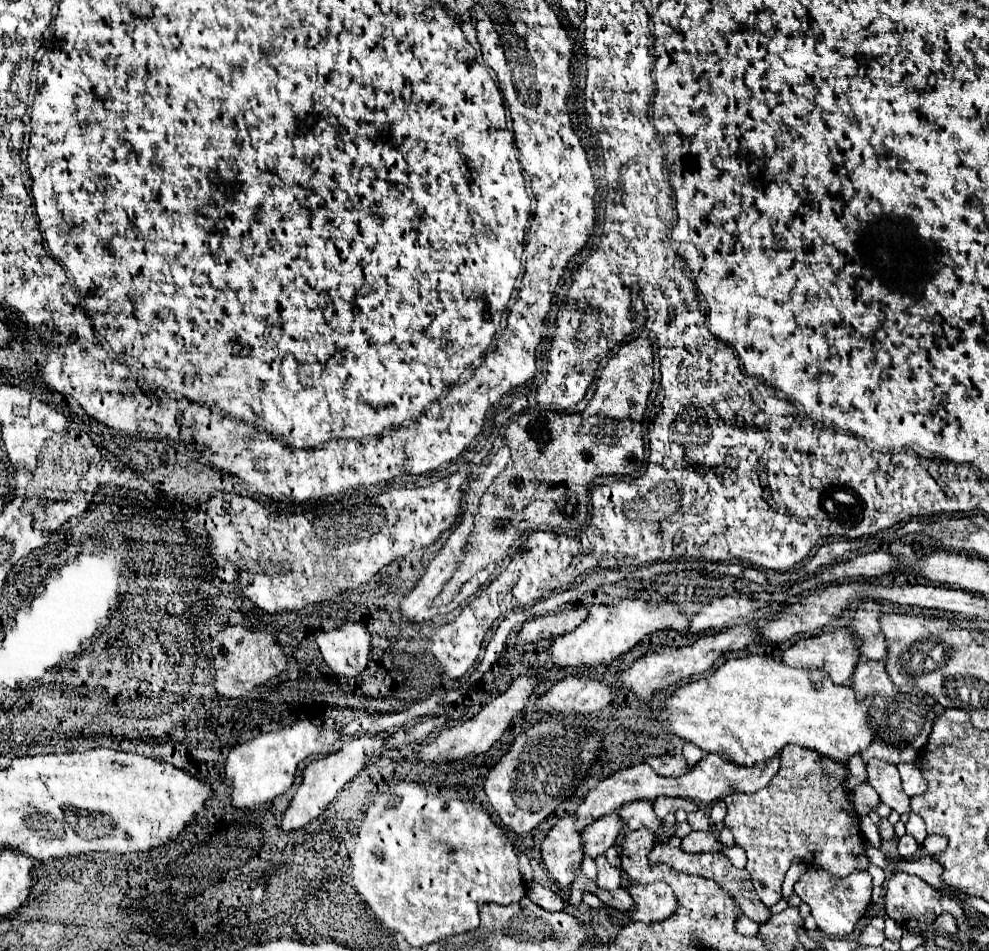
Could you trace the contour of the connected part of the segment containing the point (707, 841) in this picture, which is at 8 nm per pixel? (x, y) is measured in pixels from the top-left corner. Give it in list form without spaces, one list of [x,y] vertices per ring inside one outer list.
[[[692,831],[690,835],[682,837],[682,851],[686,853],[704,853],[704,851],[722,851],[724,845],[716,835],[702,835]]]

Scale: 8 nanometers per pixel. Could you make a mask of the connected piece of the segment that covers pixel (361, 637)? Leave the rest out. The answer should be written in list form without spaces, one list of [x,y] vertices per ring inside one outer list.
[[[346,621],[340,629],[316,637],[320,653],[328,667],[340,677],[356,677],[368,667],[370,633],[362,623]]]

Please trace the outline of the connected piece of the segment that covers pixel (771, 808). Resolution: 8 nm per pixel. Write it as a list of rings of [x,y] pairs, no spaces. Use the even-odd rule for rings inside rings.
[[[786,745],[780,755],[778,773],[764,789],[724,799],[728,805],[724,821],[730,827],[736,845],[746,851],[746,869],[752,875],[754,889],[766,907],[772,907],[782,897],[780,887],[784,875],[796,859],[806,865],[820,867],[836,877],[868,869],[864,839],[858,815],[848,799],[846,779],[848,765],[798,745]]]

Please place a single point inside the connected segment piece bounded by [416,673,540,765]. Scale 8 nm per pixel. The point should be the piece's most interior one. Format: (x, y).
(476, 735)

